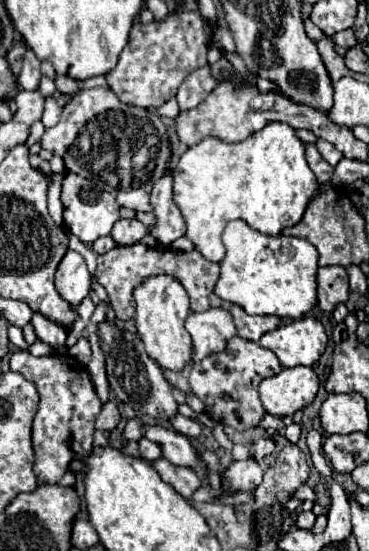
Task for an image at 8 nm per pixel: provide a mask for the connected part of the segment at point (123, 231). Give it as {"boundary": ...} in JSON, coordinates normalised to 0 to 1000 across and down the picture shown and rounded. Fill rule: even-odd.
{"boundary":[[[328,396],[328,399],[317,399],[312,410],[306,410],[306,421],[301,421],[301,428],[312,432],[312,439],[322,446],[371,443],[393,425],[398,425],[398,414],[371,396],[355,396],[355,399]]]}

